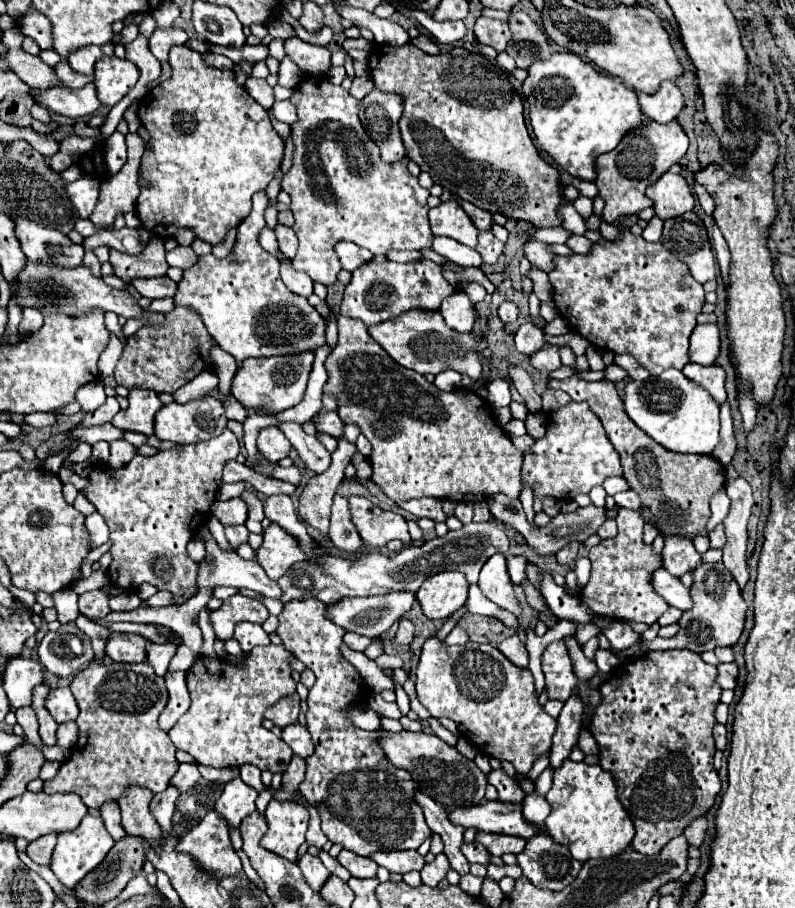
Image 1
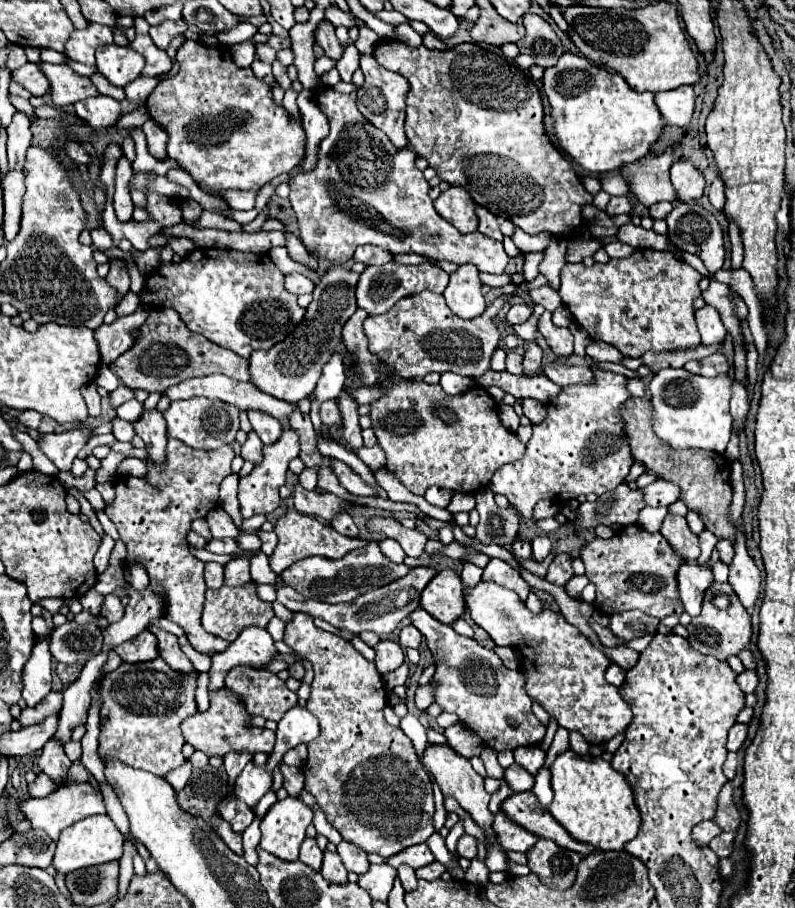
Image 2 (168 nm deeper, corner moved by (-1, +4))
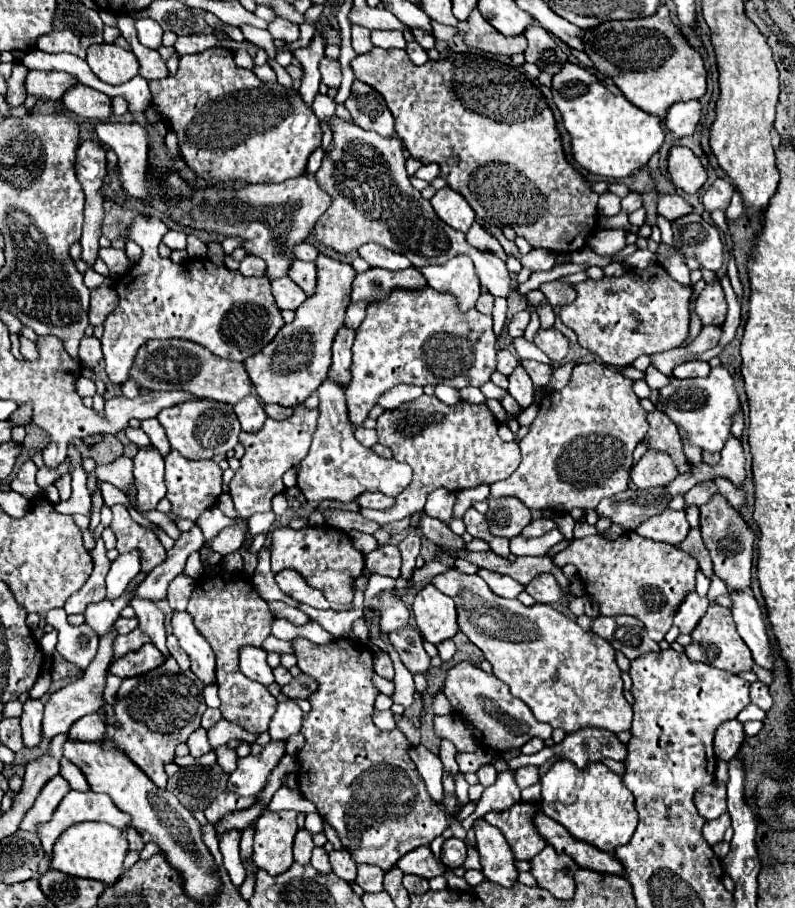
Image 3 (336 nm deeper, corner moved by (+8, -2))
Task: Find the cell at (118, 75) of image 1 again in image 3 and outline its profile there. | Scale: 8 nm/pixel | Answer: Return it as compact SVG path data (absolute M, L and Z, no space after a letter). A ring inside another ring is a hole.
M92 45L86 61L94 75L110 85L122 85L138 75L138 61L134 53L118 45Z

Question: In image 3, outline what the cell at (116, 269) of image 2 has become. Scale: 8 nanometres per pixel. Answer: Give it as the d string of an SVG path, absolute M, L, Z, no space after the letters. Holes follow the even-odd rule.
M106 279L106 283L98 289L90 291L90 309L88 309L88 321L92 327L98 327L104 323L108 313L116 307L118 295L112 287L112 279Z

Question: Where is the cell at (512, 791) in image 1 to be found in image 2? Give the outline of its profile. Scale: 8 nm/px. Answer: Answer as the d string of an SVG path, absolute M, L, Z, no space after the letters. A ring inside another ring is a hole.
M511 765L505 769L505 775L503 775L503 781L513 789L513 791L529 791L533 787L533 777L519 765Z

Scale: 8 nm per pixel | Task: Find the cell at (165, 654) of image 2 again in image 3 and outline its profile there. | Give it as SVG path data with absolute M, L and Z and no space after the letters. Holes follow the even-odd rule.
M132 599L130 605L136 611L136 617L140 621L140 629L152 637L152 643L162 649L162 653L168 657L166 649L166 631L164 631L164 613L154 605L152 601L142 601L142 599Z

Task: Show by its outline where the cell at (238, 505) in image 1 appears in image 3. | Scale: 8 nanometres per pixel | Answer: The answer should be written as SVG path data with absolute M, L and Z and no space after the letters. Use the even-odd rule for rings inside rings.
M298 405L294 407L294 415L290 419L284 421L266 419L266 423L258 433L246 433L246 431L240 433L240 443L244 445L246 453L240 459L240 469L230 481L230 495L242 519L248 519L254 513L270 511L272 497L284 493L286 487L282 483L282 475L306 457L310 449L310 439L316 431L318 415L320 415L318 409L306 409L304 405Z

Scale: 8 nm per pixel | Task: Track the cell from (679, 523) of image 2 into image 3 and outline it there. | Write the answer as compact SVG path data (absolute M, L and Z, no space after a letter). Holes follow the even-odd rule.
M666 509L658 517L650 517L638 525L636 533L654 541L664 541L670 545L678 545L690 531L690 525L686 521L686 511L674 511Z

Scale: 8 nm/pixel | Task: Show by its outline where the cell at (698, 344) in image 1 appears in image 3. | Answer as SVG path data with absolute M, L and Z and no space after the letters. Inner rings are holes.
M714 279L712 283L706 283L704 291L696 301L696 313L700 315L702 325L722 325L726 319L726 311L728 305L720 281Z

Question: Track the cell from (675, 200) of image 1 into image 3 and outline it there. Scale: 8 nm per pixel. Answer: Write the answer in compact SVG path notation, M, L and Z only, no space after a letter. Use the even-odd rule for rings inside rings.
M674 145L670 149L668 171L672 175L674 185L684 193L696 193L708 179L700 159L688 147L682 145Z

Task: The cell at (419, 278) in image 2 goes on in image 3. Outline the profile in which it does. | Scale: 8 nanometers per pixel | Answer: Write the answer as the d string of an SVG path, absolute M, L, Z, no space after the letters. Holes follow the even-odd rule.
M408 267L402 271L388 269L368 269L366 273L358 273L352 283L352 301L366 299L368 303L386 299L392 289L422 289L426 287L426 279L416 267Z

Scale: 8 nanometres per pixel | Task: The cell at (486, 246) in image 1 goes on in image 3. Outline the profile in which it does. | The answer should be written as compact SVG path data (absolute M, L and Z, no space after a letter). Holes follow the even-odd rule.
M338 117L332 119L332 131L334 131L334 139L330 145L330 153L324 155L322 167L316 173L320 187L326 193L330 193L334 199L330 209L316 223L318 241L322 245L332 247L338 253L350 253L364 243L378 243L390 251L396 251L396 253L408 257L414 267L442 265L456 255L468 255L476 265L476 273L480 277L480 283L484 287L488 287L488 291L492 295L508 297L512 293L512 279L510 279L510 273L506 269L506 263L500 261L492 253L484 253L484 251L478 251L472 245L468 245L464 233L460 233L460 231L452 229L450 225L446 225L444 221L440 221L440 217L434 213L432 205L420 195L418 189L412 187L408 173L406 173L406 167L404 167L406 157L404 157L404 143L400 137L396 137L396 135L394 137L382 137L374 131L364 131L358 125L346 123Z

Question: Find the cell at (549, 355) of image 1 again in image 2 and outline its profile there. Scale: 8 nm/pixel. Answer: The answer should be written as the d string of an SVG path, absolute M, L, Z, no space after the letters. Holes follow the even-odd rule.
M546 310L540 316L538 329L559 359L565 359L573 353L573 335L569 333L568 328L557 327L553 324L550 311Z

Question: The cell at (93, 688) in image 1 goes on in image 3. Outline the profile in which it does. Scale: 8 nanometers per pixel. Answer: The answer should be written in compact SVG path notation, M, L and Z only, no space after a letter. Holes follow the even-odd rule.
M172 657L142 677L124 679L116 697L118 701L114 705L122 727L106 729L106 747L112 745L126 751L126 755L154 781L154 785L164 789L168 779L164 765L174 759L176 745L184 743L186 737L190 737L190 733L200 727L200 717L206 711L202 691L204 683L198 681L190 669L182 671Z

